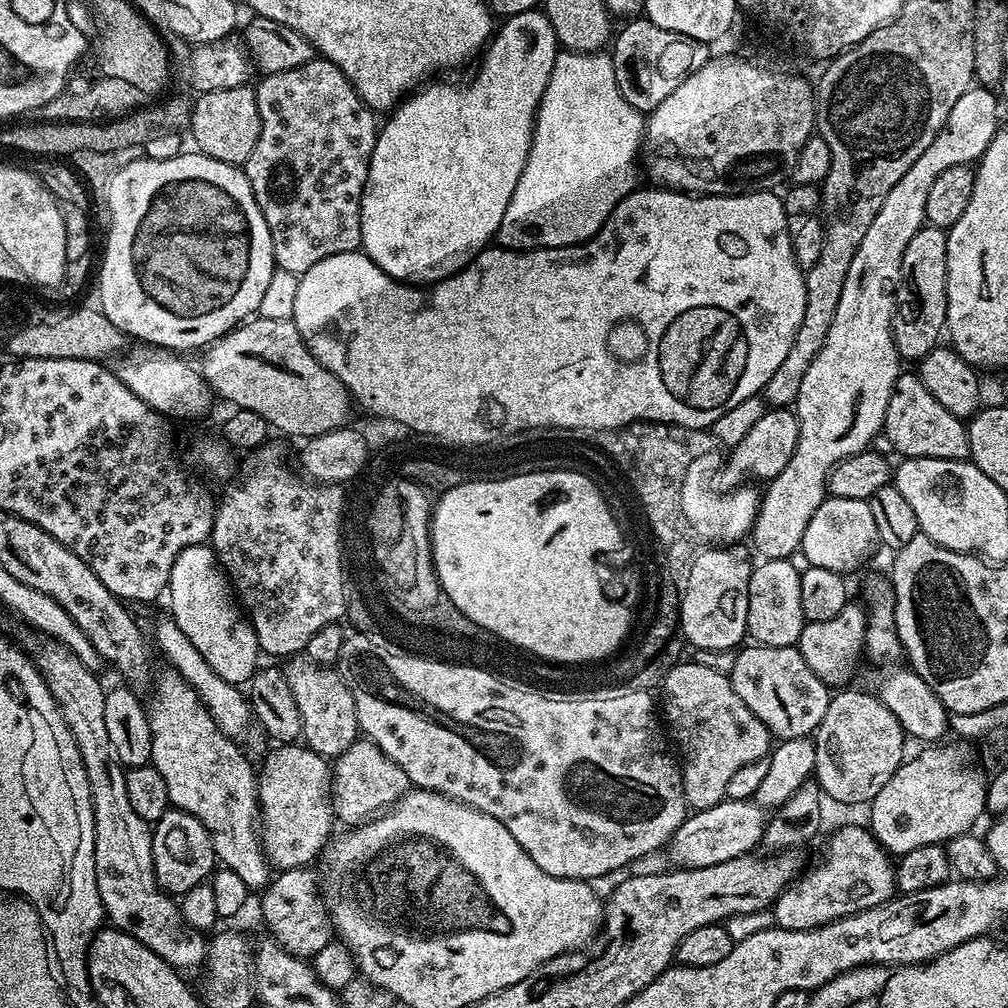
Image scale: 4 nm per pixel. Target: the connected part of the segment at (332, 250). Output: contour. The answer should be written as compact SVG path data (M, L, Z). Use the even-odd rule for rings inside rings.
M314 58L302 66L294 66L294 70L269 72L263 79L261 84L255 85L258 114L260 115L258 146L254 146L254 154L250 154L250 158L242 166L242 171L250 182L254 198L262 210L262 218L266 218L276 267L299 274L310 270L310 266L314 266L314 262L322 262L322 258L330 258L330 254L346 254L360 248L360 203L370 170L370 158L374 154L374 146L376 145L378 116L366 106L366 102L362 102L362 98L356 93L356 87L348 81L346 74L342 74L342 70L338 70L338 66L334 66L334 62L323 58Z

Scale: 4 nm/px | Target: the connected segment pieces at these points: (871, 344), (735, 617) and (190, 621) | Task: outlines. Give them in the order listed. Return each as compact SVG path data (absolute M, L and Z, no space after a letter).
M973 86L954 102L954 110L946 114L946 122L942 130L926 146L914 166L902 174L902 178L886 194L886 202L882 202L882 210L874 214L874 222L862 237L858 250L854 250L854 262L850 262L850 270L846 274L846 282L842 285L842 294L838 297L838 310L834 310L834 322L830 322L830 330L826 333L826 342L822 350L818 350L818 358L810 362L810 370L802 377L802 387L798 389L798 398L794 405L798 422L798 446L794 446L794 454L790 454L790 462L786 462L786 470L774 479L767 481L768 488L758 500L756 521L750 533L751 547L761 553L765 560L787 560L797 555L802 538L806 534L806 526L810 526L810 518L814 518L814 510L822 506L828 496L828 475L838 462L850 458L854 454L865 451L868 444L877 435L881 435L884 427L886 406L890 402L890 394L894 390L894 382L902 371L902 361L894 346L892 337L892 314L896 311L896 294L900 287L900 267L902 254L910 238L925 227L926 194L930 194L930 186L934 186L934 178L942 174L942 170L950 170L950 166L971 165L979 161L984 151L990 146L998 125L1001 123L1001 105L998 96L991 88Z
M713 546L691 557L688 581L682 584L679 631L693 649L726 651L735 649L748 631L748 591L754 560L741 546Z
M207 543L190 546L174 558L174 570L170 570L170 582L166 601L172 607L170 619L194 642L194 650L206 658L206 666L237 686L247 685L262 660L258 638L252 629L252 621L242 611L238 597L216 558L216 551Z

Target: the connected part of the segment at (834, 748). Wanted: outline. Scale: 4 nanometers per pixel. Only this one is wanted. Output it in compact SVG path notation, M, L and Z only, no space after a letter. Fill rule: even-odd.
M848 690L837 691L829 699L826 715L816 727L814 779L829 801L867 805L904 763L906 733L898 718L871 691L844 691Z

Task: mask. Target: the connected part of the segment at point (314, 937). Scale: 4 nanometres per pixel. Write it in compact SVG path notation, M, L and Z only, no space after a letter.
M311 867L285 868L280 876L269 883L260 900L260 912L264 915L264 924L269 928L271 939L281 944L290 954L301 958L311 958L326 945L333 943L334 929L330 913L322 895L318 876Z

